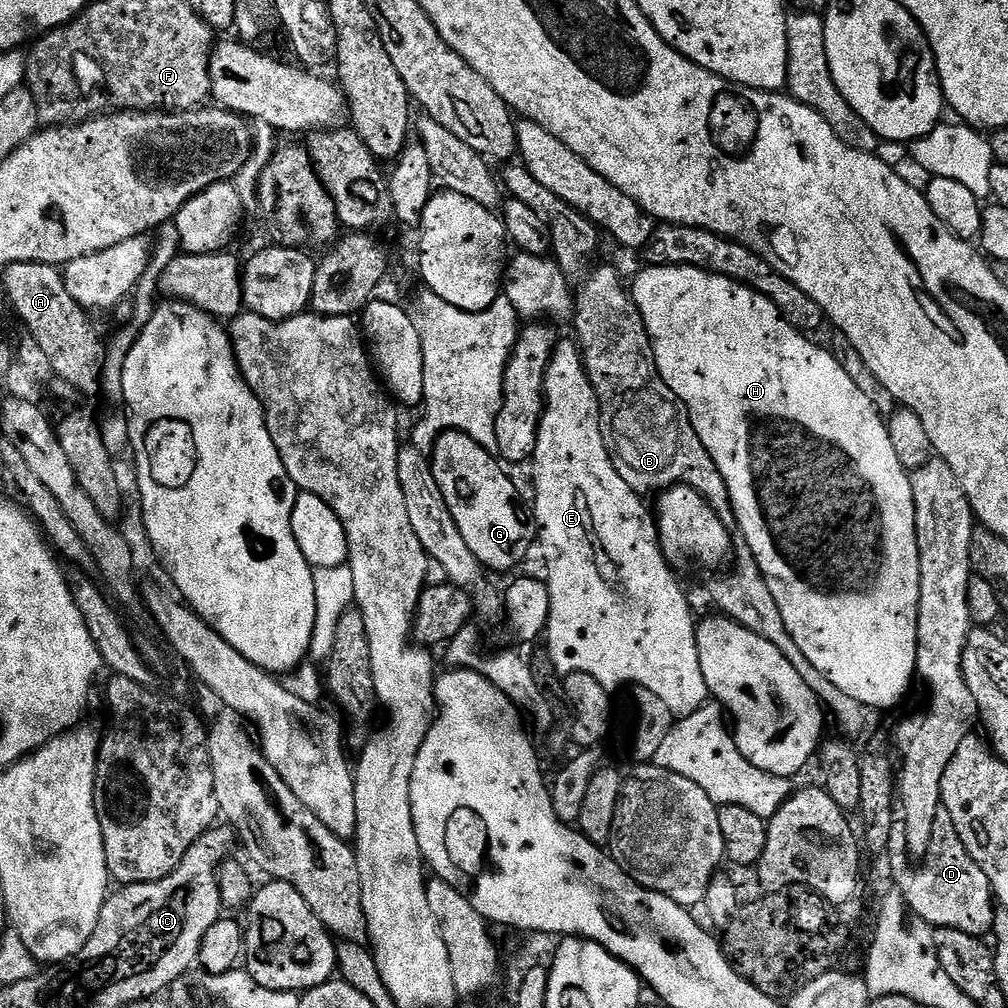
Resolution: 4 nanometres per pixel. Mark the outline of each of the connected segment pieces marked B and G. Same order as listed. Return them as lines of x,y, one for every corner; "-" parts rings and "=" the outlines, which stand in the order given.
604,264
601,268
594,269
585,278
580,292
578,288
574,296
575,320
575,339
584,358
584,368
588,371
590,382
600,399
600,433
614,470
622,474
622,482
626,482
630,490
641,494
659,494
677,484
687,484
707,502
714,514
718,514
723,524
735,525
736,515
730,502
730,490
726,490
726,478
718,474
714,458
710,458
706,446
702,446
702,438
698,438
694,430
686,406
678,398
678,394
674,394
674,390
666,386
656,365
646,322
642,322
642,314
632,301
626,280
624,284
623,278
610,265
=
444,432
436,439
430,453
434,478
438,478
438,486
442,490
442,498
446,498
446,506
450,506
450,514
454,514
454,522
458,522
458,530
462,530
462,538
466,538
466,546
474,550
474,558
478,558
485,569
496,572
508,572
516,568
528,556
538,540
538,529
520,505
520,496
516,493
516,484
504,473
505,465
493,453
486,451
481,444
474,442
461,432

